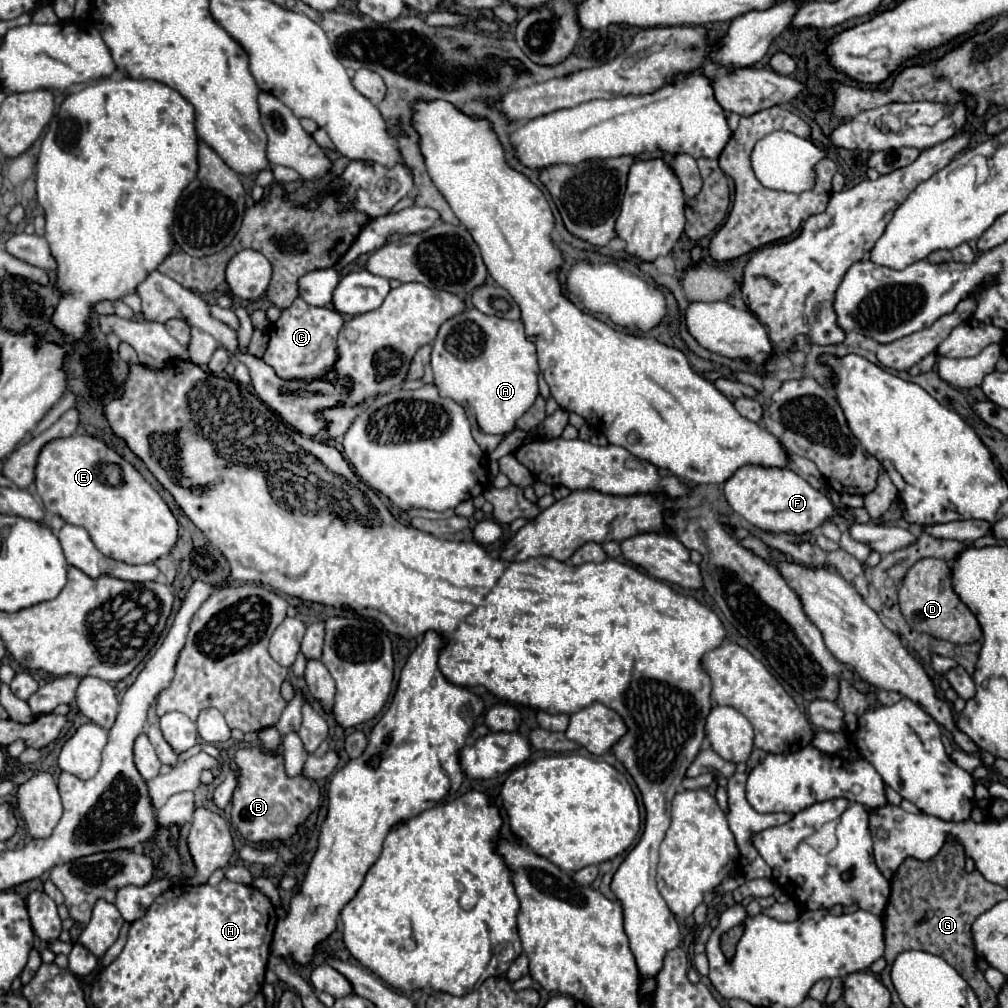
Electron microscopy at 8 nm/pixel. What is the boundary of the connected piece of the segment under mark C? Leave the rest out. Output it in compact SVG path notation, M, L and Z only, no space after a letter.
M296 298L280 318L268 330L268 348L264 352L264 362L274 368L274 372L284 380L326 380L336 384L336 362L340 358L336 338L344 324L344 316L334 308L310 306L302 298Z

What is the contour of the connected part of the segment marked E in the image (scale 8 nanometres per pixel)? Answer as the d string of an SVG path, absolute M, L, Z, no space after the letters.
M86 434L68 438L56 438L42 446L36 462L36 492L48 512L58 514L64 522L84 526L94 546L108 558L128 564L148 564L160 556L170 554L170 548L178 538L178 522L162 496L142 478L142 474L124 460L116 450L106 446L102 440Z

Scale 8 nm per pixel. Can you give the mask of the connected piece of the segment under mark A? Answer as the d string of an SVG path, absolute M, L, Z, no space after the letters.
M476 308L464 310L456 318L450 318L442 324L436 342L432 346L432 370L434 384L440 390L440 396L452 398L460 406L474 410L480 432L484 434L510 434L516 426L516 420L534 404L538 396L538 358L536 346L524 334L520 320L506 320L496 316L486 316Z

